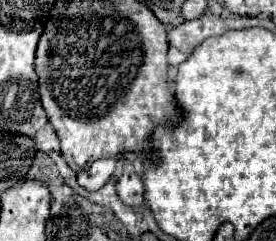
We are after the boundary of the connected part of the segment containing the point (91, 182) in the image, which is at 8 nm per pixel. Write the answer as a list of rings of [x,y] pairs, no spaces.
[[[101,158],[96,160],[91,166],[78,172],[77,180],[81,186],[87,190],[99,190],[113,174],[117,164],[117,158]]]

